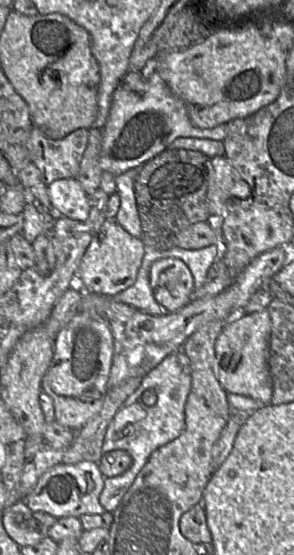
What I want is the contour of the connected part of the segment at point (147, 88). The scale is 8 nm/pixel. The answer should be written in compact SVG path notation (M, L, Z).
M154 61L140 71L128 71L115 89L110 112L102 129L99 165L113 175L138 168L168 149L179 137L223 141L226 124L214 128L198 128L192 124L185 104L175 96L154 68Z

